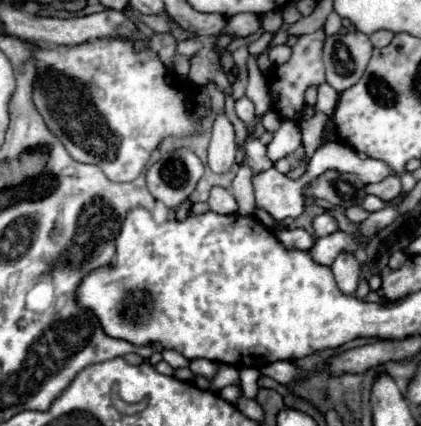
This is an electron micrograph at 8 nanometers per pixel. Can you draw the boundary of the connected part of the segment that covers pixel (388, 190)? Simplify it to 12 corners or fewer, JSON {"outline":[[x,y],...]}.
{"outline":[[398,176],[368,184],[366,192],[390,202],[402,192]]}

